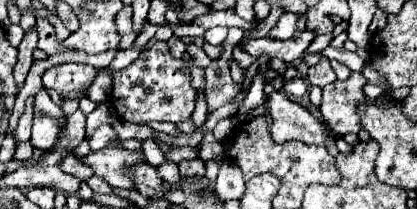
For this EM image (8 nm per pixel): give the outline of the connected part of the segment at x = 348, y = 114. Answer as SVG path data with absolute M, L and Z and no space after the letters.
M351 72L347 80L335 80L323 88L321 114L323 120L335 128L335 134L343 136L347 132L357 134L361 130L359 116L355 114L355 102L363 100L361 86L365 78L361 72Z

